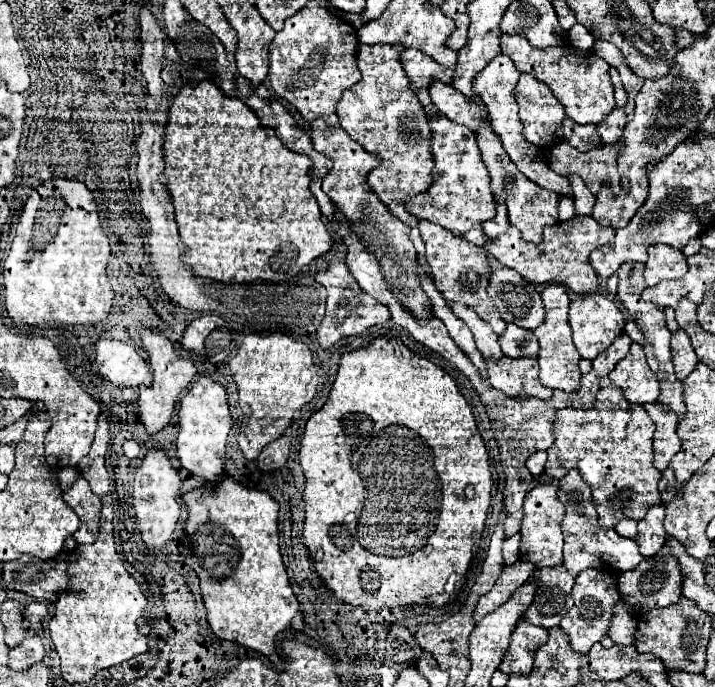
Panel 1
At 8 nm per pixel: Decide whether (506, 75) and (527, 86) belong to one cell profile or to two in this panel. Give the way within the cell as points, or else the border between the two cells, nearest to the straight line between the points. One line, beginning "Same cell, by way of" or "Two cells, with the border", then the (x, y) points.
Two cells, with the border (521, 74), (515, 88), (515, 96), (519, 107), (519, 118), (523, 125), (522, 135), (527, 142), (533, 143), (535, 146), (545, 150)

